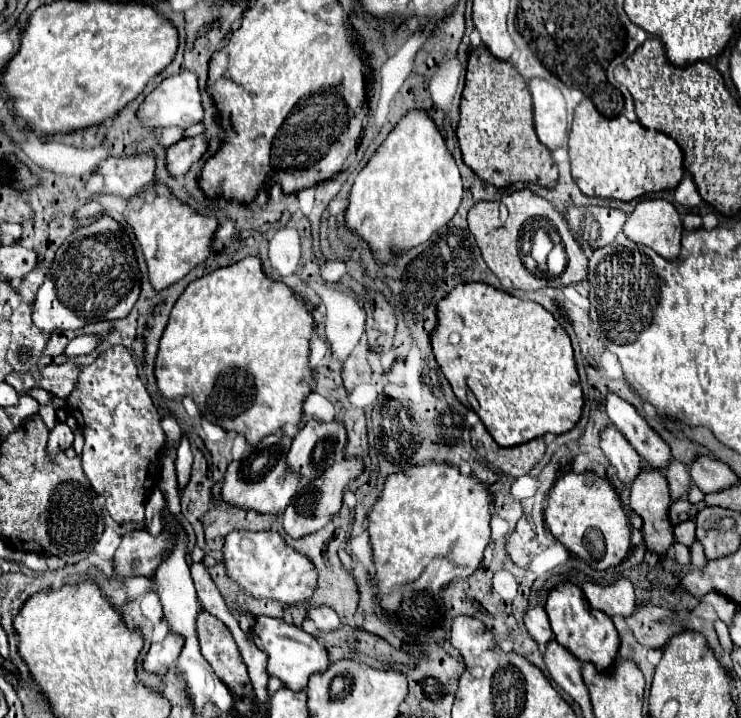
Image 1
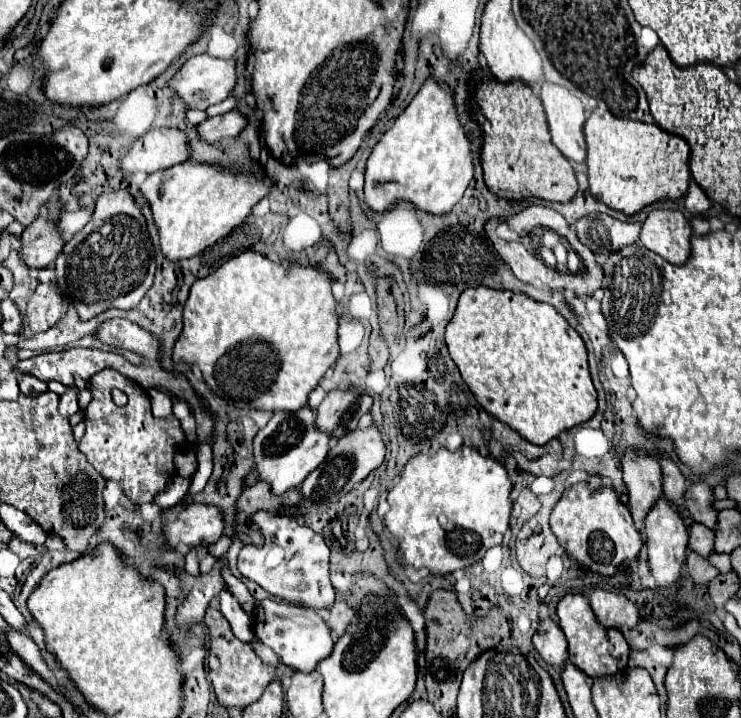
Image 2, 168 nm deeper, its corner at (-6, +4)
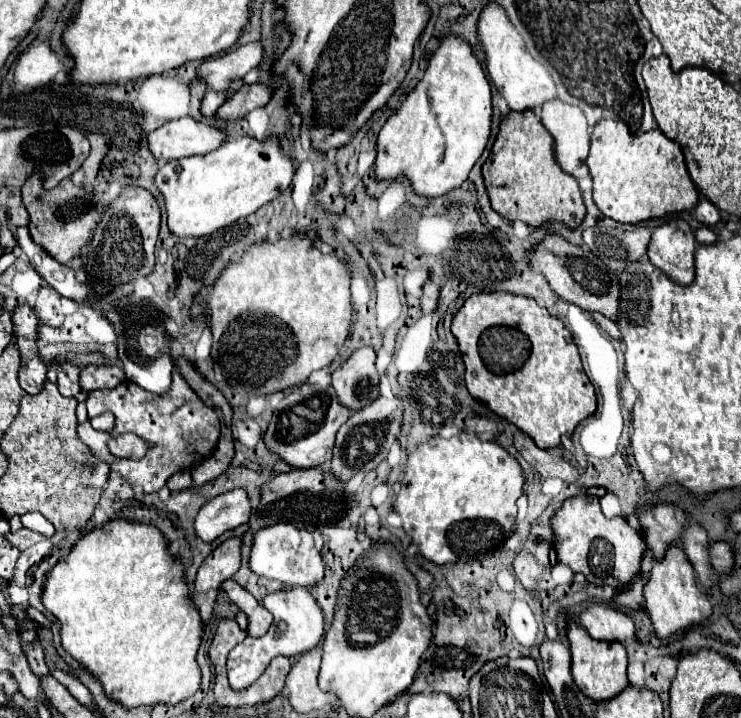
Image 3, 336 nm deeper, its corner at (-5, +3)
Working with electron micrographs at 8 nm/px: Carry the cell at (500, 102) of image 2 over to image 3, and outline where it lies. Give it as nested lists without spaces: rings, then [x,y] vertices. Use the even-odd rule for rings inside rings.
[[[532,110],[522,114],[510,112],[500,124],[498,138],[492,146],[492,154],[482,166],[482,174],[492,208],[510,222],[520,220],[530,228],[540,228],[548,222],[562,222],[570,230],[576,230],[586,216],[576,178],[566,174],[554,160],[552,136]]]

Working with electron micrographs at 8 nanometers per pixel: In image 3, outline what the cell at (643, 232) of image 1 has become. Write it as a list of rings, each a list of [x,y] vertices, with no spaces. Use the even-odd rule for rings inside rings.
[[[668,220],[658,226],[648,246],[650,262],[672,282],[688,286],[694,282],[696,238],[684,220]]]

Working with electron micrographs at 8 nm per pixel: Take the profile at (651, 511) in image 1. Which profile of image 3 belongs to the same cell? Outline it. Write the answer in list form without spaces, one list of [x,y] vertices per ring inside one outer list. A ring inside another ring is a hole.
[[[672,544],[668,548],[664,560],[654,564],[650,580],[644,586],[644,598],[646,598],[646,610],[648,610],[652,626],[654,626],[654,634],[660,640],[672,636],[678,630],[704,622],[712,614],[712,602],[710,602],[708,594],[700,592],[694,568],[678,544]]]

